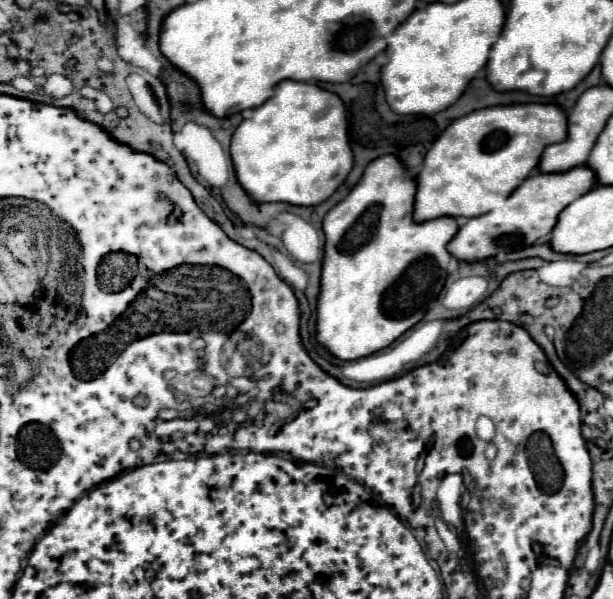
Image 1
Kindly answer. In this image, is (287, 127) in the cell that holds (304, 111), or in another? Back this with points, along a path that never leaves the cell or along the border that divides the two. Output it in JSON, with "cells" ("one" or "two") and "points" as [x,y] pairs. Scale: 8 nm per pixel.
{"cells":"one","points":[[293,121]]}

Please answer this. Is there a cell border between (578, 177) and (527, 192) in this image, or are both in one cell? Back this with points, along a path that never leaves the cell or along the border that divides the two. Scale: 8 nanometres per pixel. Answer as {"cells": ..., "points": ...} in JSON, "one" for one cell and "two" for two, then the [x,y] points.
{"cells":"one","points":[[529,194]]}

